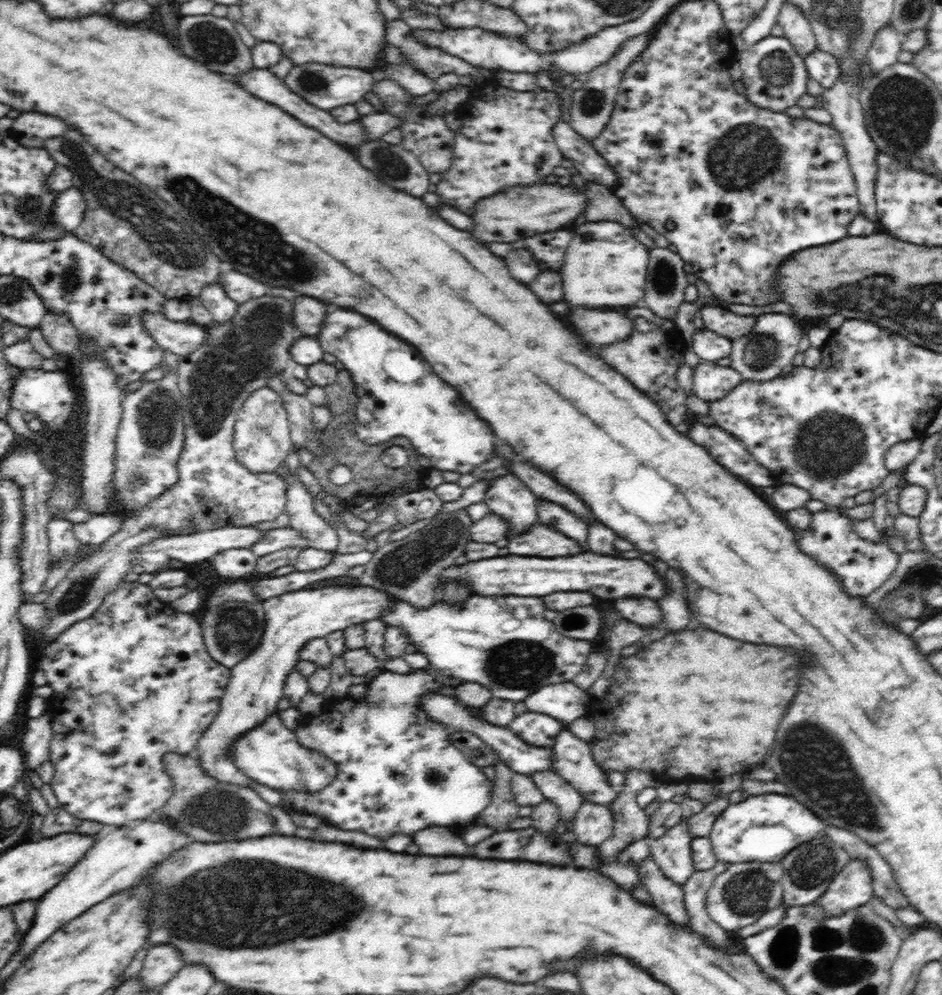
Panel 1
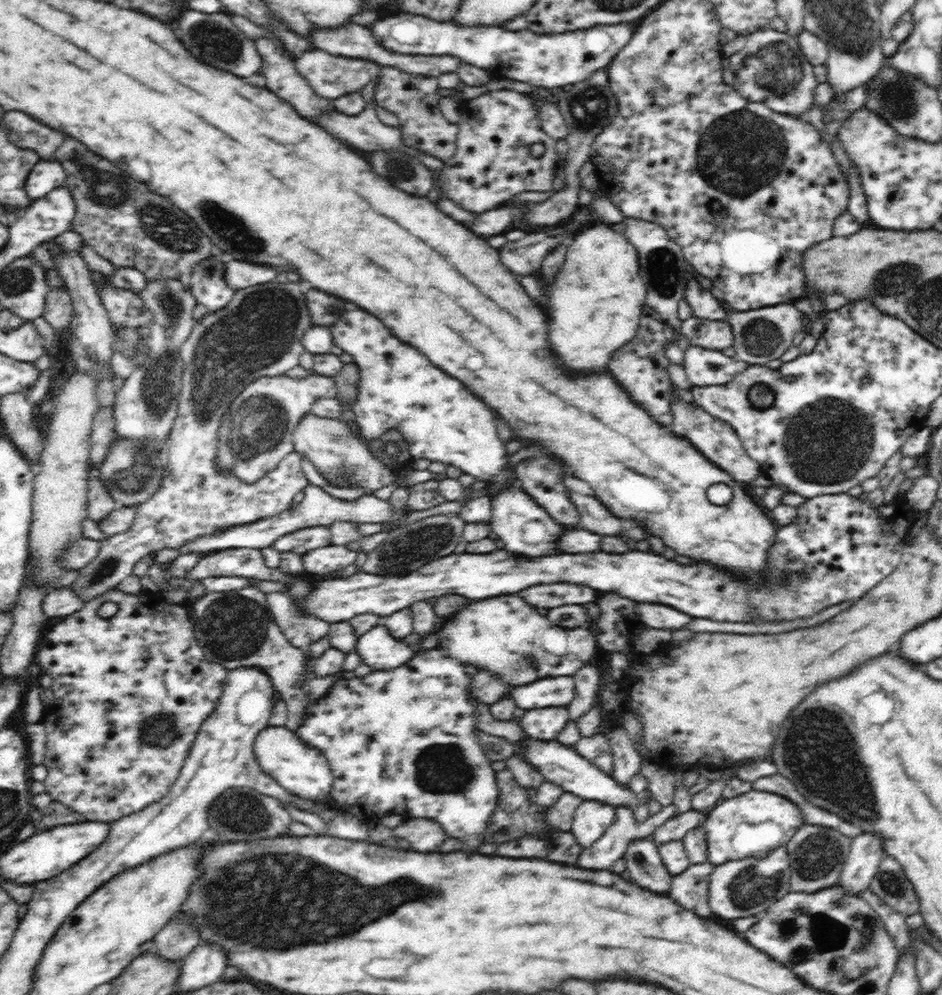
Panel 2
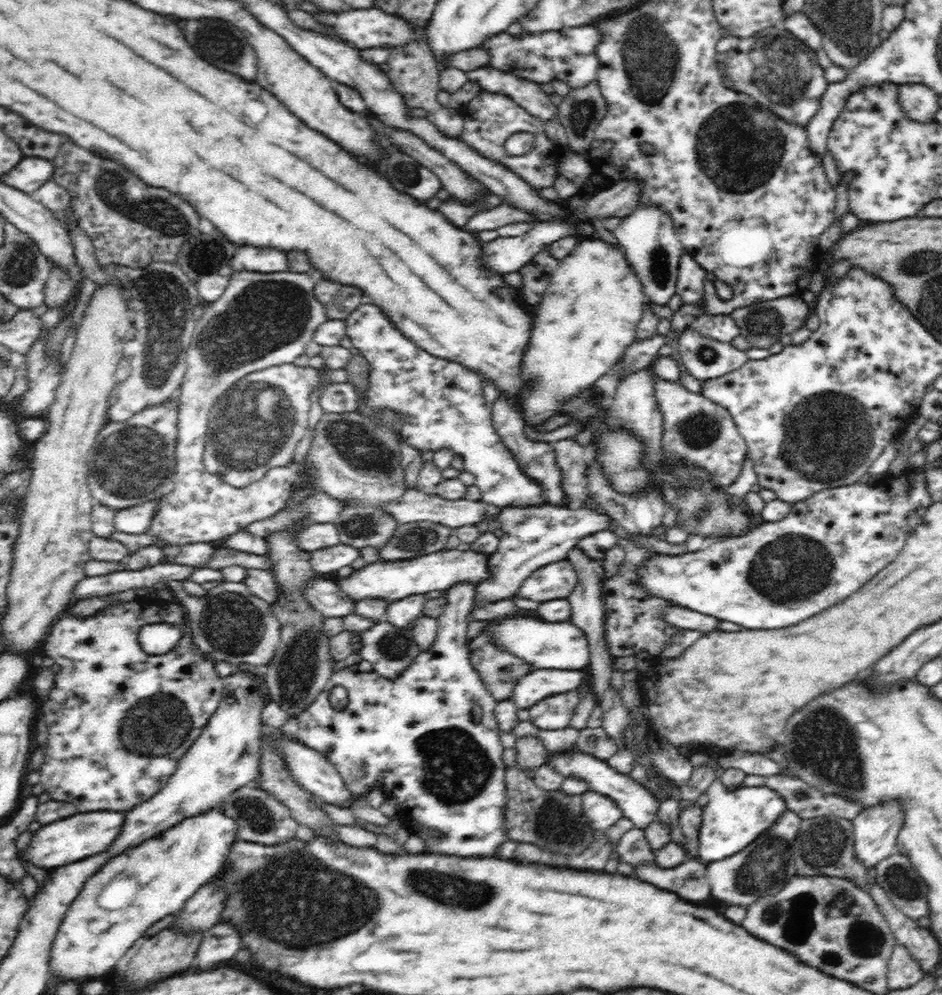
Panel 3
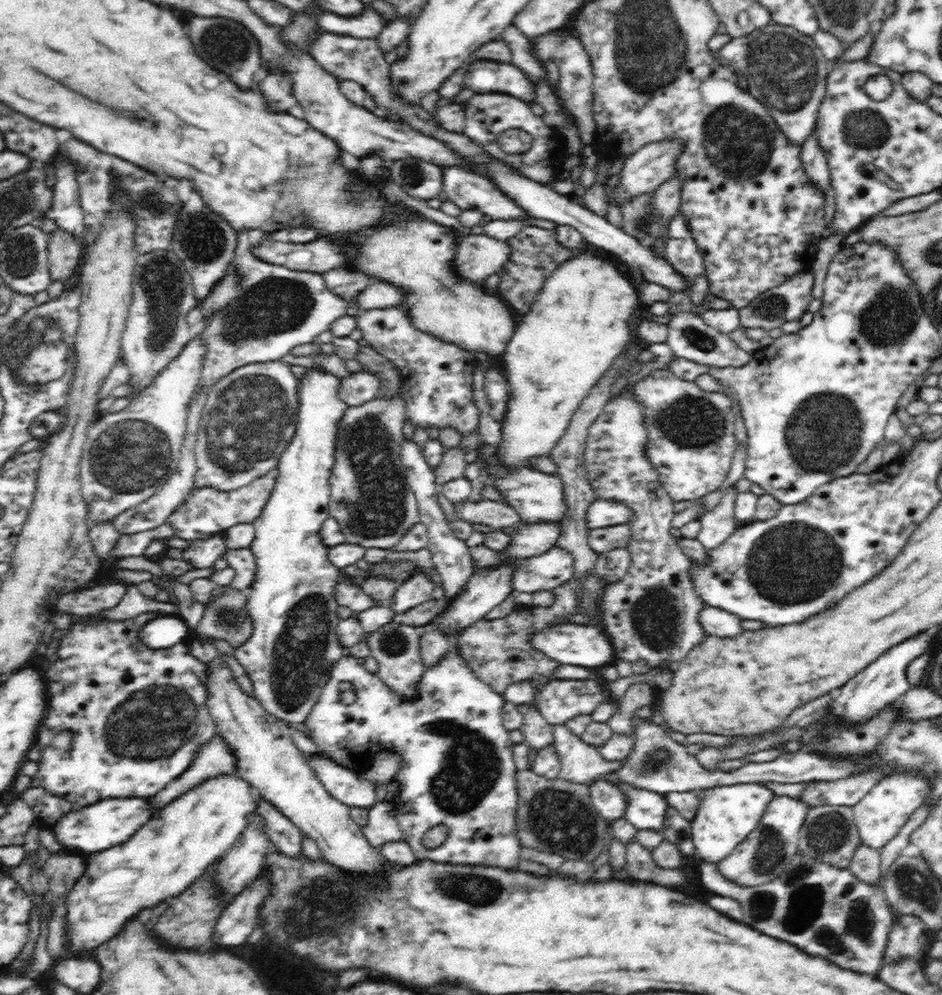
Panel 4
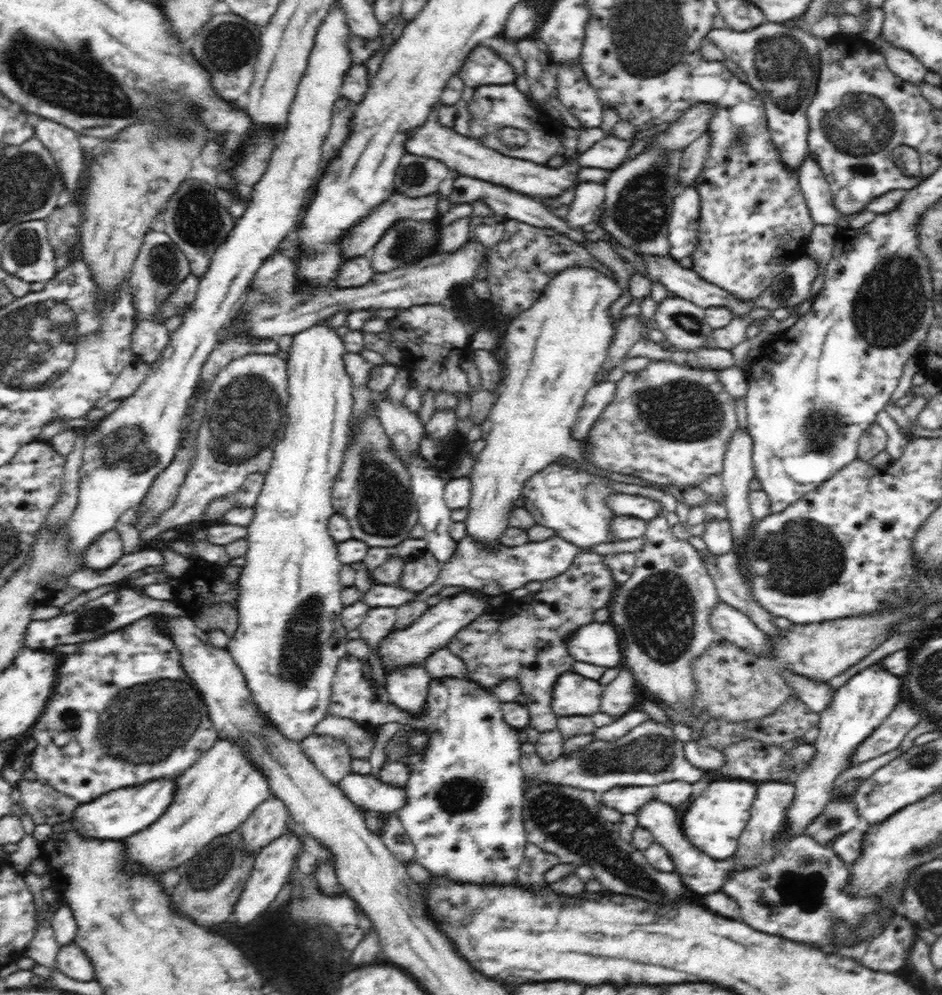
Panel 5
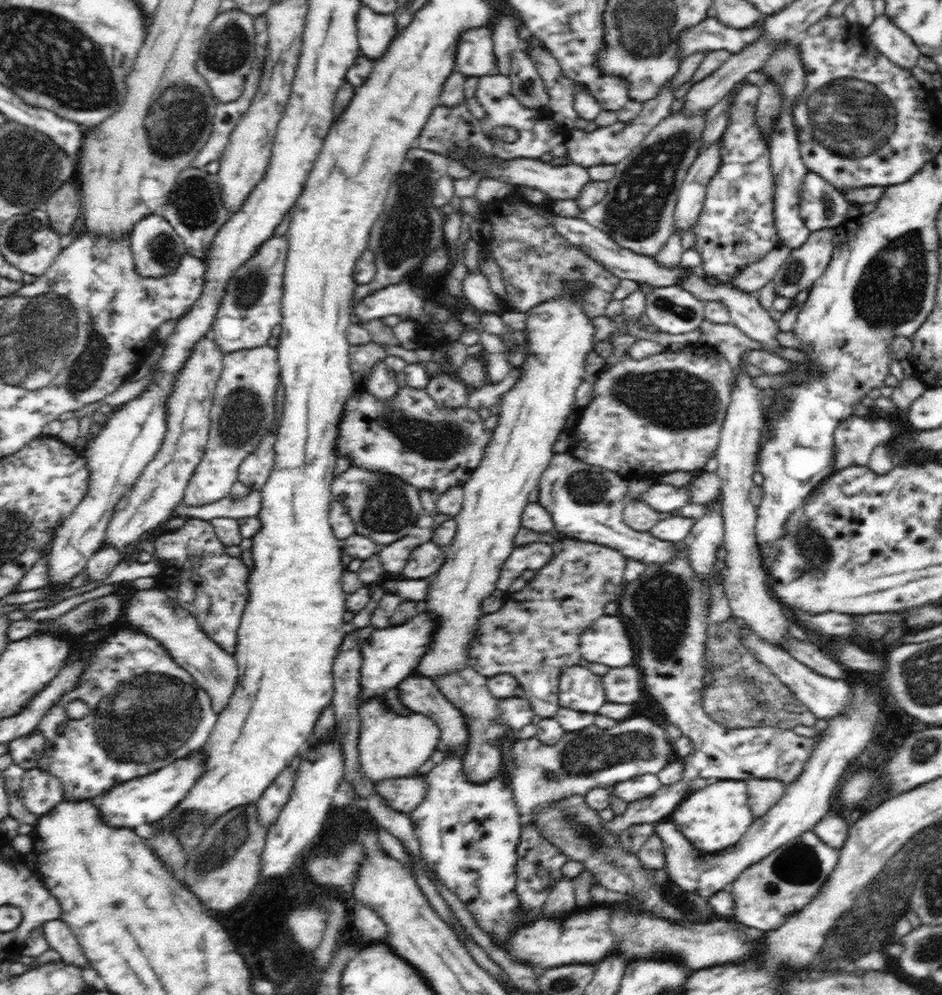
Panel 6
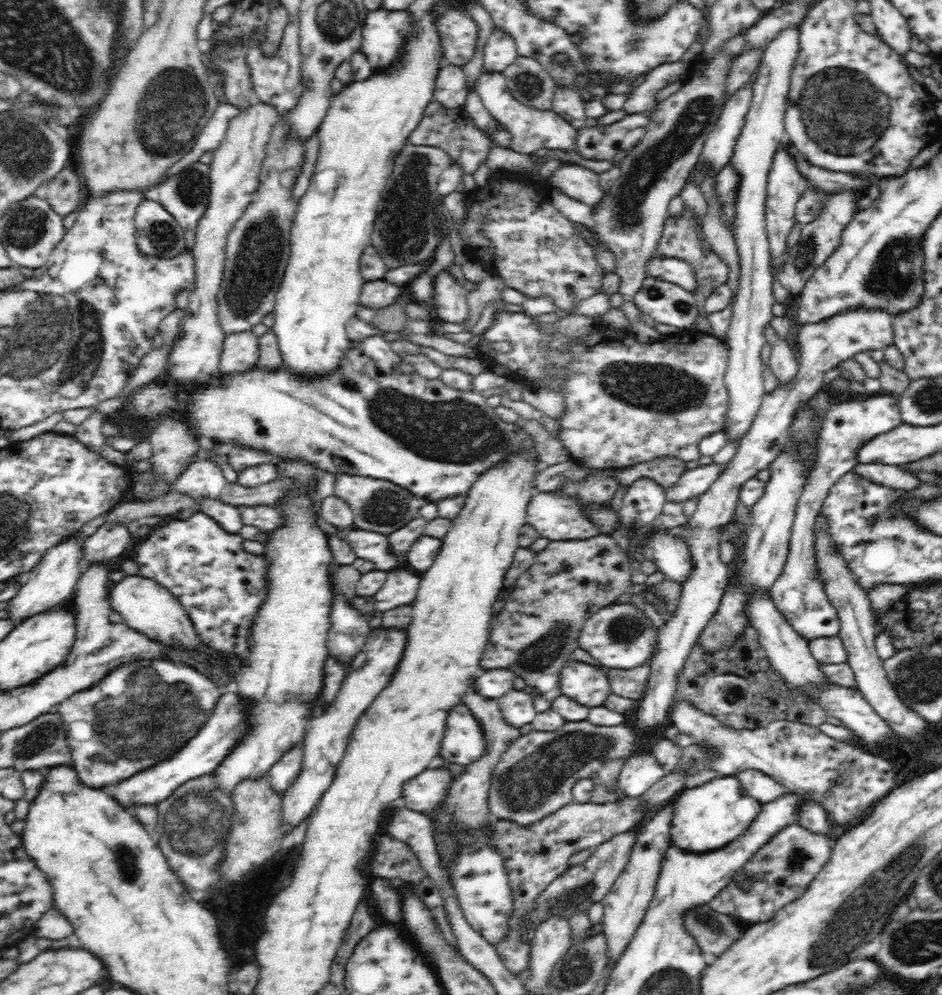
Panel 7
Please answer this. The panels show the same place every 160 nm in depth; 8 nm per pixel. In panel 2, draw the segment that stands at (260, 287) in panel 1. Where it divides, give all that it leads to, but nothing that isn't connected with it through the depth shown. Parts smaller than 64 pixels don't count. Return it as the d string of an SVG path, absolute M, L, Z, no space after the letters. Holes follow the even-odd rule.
M230 262L226 266L225 281L233 290L244 290L248 286L258 286L276 279L277 270L266 266L252 266L248 262Z

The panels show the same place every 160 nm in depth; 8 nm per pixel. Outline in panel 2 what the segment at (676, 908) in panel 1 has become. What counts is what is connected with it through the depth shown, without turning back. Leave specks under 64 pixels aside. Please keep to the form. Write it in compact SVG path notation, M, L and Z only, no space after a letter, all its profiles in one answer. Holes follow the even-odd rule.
M642 838L630 842L624 858L632 882L656 894L668 895L672 875L664 866L652 839Z

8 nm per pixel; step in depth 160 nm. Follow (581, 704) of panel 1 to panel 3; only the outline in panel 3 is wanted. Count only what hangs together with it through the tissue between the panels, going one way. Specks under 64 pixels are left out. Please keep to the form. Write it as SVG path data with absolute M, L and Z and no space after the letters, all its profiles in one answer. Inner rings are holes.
M536 670L520 678L510 700L518 709L530 709L553 694L577 690L582 682L582 670Z

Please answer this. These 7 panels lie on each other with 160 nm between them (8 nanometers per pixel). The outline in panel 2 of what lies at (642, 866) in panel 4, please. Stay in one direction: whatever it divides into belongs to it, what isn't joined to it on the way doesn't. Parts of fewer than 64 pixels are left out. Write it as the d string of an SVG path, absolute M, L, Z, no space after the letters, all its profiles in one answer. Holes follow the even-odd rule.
M710 861L702 864L690 864L682 874L672 876L668 896L686 910L698 914L700 918L712 918L708 900L710 876L714 865Z

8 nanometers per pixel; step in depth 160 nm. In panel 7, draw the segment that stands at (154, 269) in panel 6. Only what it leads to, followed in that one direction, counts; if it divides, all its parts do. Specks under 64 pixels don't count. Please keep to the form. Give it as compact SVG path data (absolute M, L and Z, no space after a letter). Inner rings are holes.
M154 195L138 206L135 224L140 253L148 257L172 259L185 251L184 230Z

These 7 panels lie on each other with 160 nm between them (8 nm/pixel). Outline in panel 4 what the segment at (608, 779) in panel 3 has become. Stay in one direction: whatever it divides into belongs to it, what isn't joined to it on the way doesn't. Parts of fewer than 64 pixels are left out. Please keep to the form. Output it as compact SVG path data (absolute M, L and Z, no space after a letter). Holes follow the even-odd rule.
M618 781L617 786L627 798L625 817L637 830L658 830L663 832L663 822L669 805L664 795L639 789Z

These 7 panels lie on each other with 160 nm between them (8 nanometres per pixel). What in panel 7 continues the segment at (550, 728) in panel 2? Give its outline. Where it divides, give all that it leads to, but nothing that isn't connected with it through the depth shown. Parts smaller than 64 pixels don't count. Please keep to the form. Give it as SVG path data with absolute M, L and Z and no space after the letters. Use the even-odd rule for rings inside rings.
M569 659L561 669L560 690L589 710L602 707L604 698L611 693L608 670L608 667L594 668L593 665Z

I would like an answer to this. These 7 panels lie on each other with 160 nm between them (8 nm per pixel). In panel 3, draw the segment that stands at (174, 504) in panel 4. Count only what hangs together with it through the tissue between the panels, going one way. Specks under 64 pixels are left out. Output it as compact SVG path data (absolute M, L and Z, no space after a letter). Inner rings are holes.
M160 498L153 499L152 502L143 502L136 506L125 509L118 509L113 521L115 530L126 532L126 534L146 533L150 528L157 504Z

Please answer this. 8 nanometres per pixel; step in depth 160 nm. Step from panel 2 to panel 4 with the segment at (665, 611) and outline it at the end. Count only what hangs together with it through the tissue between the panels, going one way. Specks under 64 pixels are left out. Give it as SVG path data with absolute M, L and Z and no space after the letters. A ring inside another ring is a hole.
M706 605L698 615L698 622L708 635L722 638L735 637L744 631L740 621L741 618L735 614L720 610L715 606Z

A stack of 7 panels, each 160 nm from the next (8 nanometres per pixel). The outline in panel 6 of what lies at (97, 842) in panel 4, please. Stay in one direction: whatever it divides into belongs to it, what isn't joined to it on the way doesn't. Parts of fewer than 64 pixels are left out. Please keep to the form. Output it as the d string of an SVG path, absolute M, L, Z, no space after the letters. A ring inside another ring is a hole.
M203 749L194 752L194 754L188 754L180 760L176 759L165 767L142 776L142 778L133 778L106 791L100 798L100 802L96 802L103 821L114 828L135 829L140 824L153 824L155 821L166 818L204 774Z

